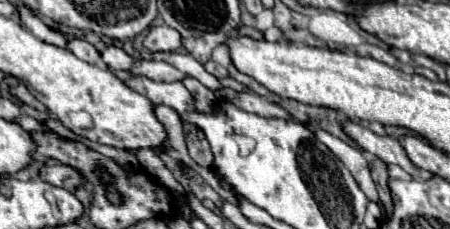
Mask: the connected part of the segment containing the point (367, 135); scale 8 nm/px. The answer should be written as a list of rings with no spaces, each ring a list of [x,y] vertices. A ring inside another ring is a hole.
[[[344,120],[342,122],[342,130],[346,132],[346,136],[350,136],[360,148],[364,148],[366,152],[374,154],[376,158],[384,160],[386,164],[398,164],[400,168],[404,168],[408,174],[412,174],[414,180],[428,180],[432,174],[426,172],[426,170],[420,170],[416,168],[406,150],[402,148],[402,144],[396,140],[396,138],[390,138],[390,136],[378,136],[374,134],[370,128],[358,124],[358,122],[352,122],[352,120]]]

